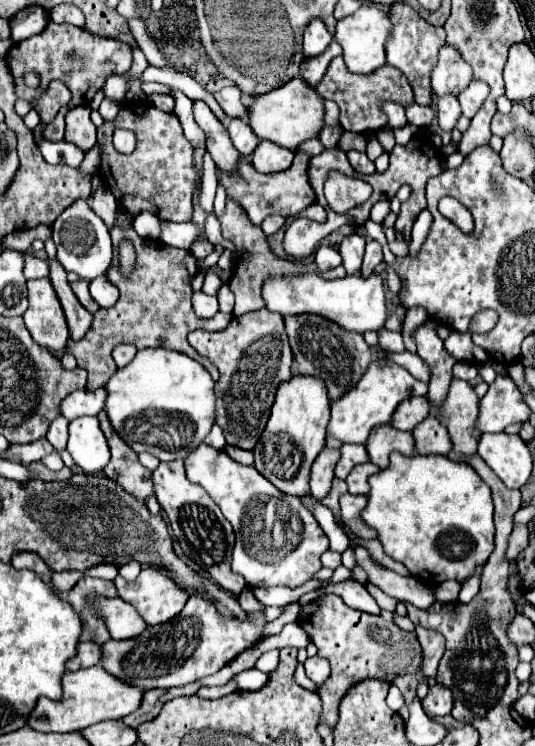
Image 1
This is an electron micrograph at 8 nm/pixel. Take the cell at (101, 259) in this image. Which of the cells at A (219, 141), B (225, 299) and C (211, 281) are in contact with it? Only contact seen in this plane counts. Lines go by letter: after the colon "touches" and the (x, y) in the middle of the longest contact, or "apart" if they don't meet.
A: apart
B: apart
C: apart

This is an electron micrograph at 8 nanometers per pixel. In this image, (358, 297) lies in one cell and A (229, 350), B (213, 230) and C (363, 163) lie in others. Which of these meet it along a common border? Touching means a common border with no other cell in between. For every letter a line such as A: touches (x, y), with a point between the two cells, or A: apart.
A: touches (273, 312)
B: apart
C: apart

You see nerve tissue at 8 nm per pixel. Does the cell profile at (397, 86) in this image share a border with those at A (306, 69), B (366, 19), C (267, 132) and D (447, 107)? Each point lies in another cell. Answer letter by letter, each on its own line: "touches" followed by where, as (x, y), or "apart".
A: touches (326, 68)
B: touches (358, 73)
C: touches (318, 94)
D: apart

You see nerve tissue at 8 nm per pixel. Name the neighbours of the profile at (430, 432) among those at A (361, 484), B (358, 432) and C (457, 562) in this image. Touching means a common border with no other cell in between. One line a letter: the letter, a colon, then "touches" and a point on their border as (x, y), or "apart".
A: apart
B: apart
C: touches (431, 454)

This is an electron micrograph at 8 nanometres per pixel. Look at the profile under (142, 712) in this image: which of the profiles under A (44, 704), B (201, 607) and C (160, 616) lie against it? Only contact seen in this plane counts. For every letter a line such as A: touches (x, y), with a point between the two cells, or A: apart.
A: touches (136, 708)
B: touches (171, 687)
C: apart

